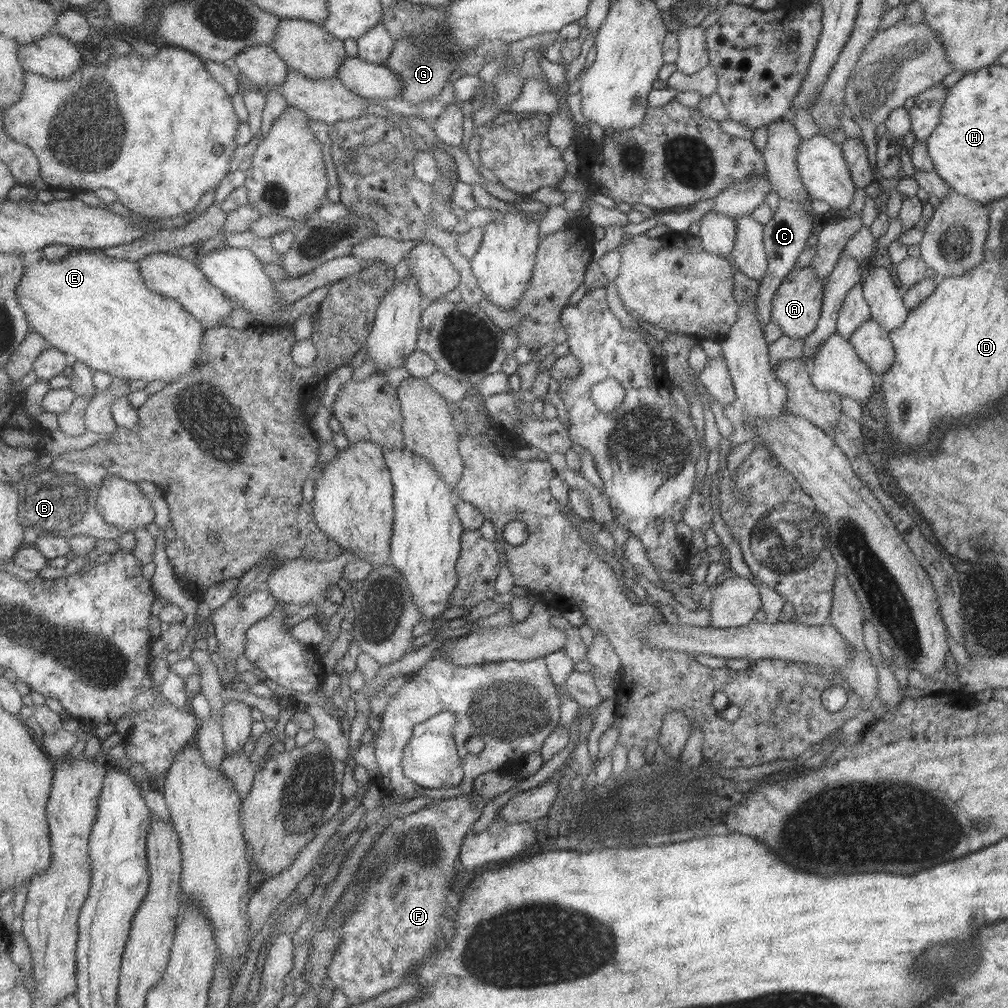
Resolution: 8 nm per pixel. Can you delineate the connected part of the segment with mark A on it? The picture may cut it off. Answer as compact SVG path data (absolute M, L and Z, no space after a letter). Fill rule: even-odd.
M811 267L792 268L776 288L772 298L771 320L779 326L782 334L803 339L811 334L821 312L823 285Z

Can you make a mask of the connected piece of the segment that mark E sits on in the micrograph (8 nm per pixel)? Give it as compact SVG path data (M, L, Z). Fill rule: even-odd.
M95 249L73 250L65 258L60 258L56 261L43 258L29 268L26 268L16 293L18 294L19 304L22 305L23 310L26 312L27 320L32 325L33 330L42 334L50 342L50 346L58 348L67 354L74 355L77 361L88 364L96 371L107 371L112 376L117 375L129 380L142 379L147 382L162 380L167 384L172 384L179 377L188 375L197 365L204 361L202 340L207 328L203 326L202 321L195 318L178 300L163 296L147 288L138 262L133 260L110 257L107 253L103 253L102 250Z

